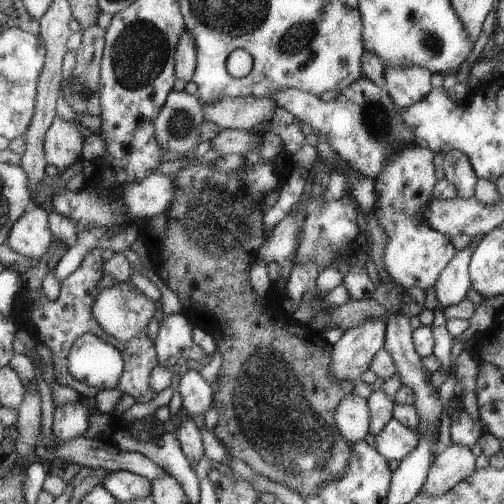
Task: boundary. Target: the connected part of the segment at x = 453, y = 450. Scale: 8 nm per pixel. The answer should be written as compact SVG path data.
M452 443L442 448L433 457L419 493L426 497L440 497L475 470L474 462L475 457L468 447Z

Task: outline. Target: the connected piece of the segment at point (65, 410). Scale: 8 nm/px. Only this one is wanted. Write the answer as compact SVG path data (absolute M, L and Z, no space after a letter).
M65 403L56 408L54 434L60 439L71 440L80 437L89 428L89 410L83 404Z

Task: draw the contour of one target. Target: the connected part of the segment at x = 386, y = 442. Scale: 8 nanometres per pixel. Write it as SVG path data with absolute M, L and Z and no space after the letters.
M395 418L387 422L375 436L375 449L387 460L400 461L407 456L418 443L419 434L415 429L405 426Z

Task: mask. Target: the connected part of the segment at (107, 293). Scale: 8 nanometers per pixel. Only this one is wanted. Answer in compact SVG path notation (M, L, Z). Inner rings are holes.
M117 281L112 287L103 289L94 304L94 315L99 324L119 340L131 340L143 330L155 310L155 303L148 300L130 281Z

